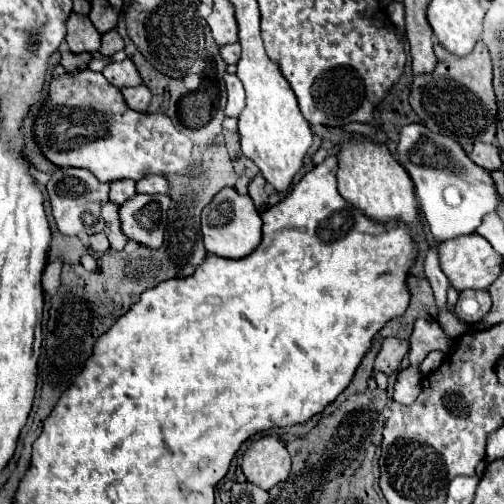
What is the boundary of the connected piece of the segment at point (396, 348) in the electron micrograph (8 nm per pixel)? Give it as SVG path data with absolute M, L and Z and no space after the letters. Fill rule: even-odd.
M385 338L381 352L375 358L375 370L385 372L387 376L391 376L393 372L397 372L401 360L405 358L409 350L409 342L407 340L399 340L399 338Z

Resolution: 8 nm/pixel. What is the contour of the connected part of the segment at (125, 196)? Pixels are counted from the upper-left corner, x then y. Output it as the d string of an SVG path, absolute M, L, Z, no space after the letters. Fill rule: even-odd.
M117 180L117 182L111 184L111 194L109 194L109 198L111 198L113 204L121 206L121 202L127 202L129 198L133 198L135 192L137 192L137 190L135 190L135 182L133 182L133 180L121 180L121 182Z

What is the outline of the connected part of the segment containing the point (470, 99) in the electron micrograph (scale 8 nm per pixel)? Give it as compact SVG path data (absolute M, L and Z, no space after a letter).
M483 42L467 56L455 56L441 44L435 44L437 68L433 74L413 78L409 102L421 122L441 134L457 138L461 146L473 142L493 142L497 134L497 96L493 90L493 64Z

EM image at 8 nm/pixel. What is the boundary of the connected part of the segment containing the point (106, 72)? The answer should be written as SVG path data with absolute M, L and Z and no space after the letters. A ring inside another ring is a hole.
M125 58L123 62L111 62L103 68L103 76L117 88L125 88L125 86L139 86L143 84L143 78L137 70L137 66L133 64L133 60Z

